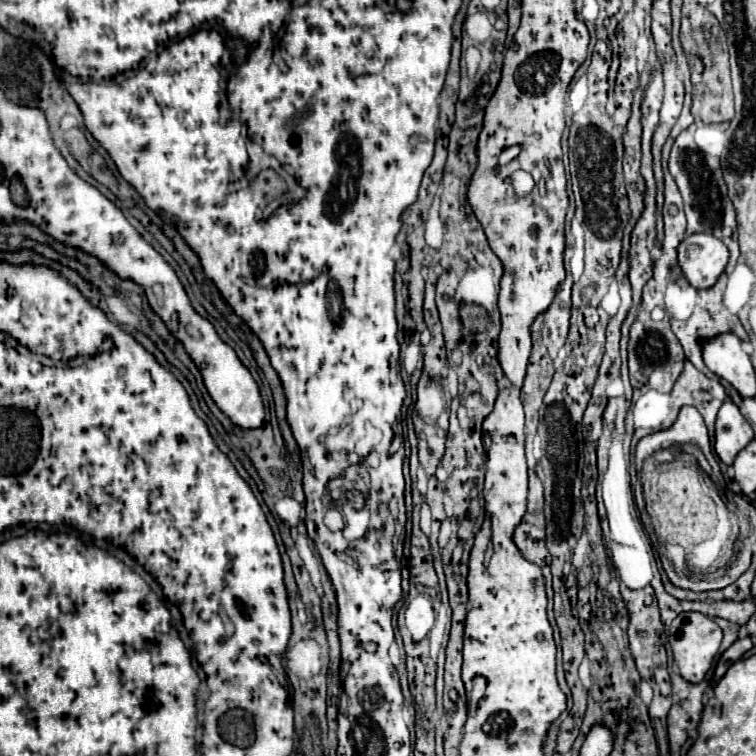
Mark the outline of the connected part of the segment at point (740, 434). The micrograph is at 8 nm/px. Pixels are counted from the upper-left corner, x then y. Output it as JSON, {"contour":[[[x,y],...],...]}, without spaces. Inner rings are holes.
{"contour":[[[727,398],[717,414],[715,424],[715,452],[727,466],[733,464],[739,450],[753,440],[753,428],[743,418],[739,408]]]}

